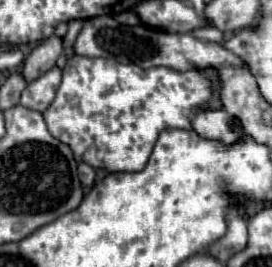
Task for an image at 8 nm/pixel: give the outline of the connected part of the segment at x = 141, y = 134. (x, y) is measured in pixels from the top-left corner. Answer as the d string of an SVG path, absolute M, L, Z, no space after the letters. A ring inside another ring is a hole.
M73 56L63 68L63 80L57 90L53 104L43 112L47 128L55 138L71 146L77 162L87 162L95 168L109 172L137 172L143 170L149 154L155 146L155 140L163 128L185 128L189 130L191 114L205 106L211 96L211 82L205 72L189 70L177 72L167 68L149 68L143 70L135 64L119 64L109 58L85 58Z

